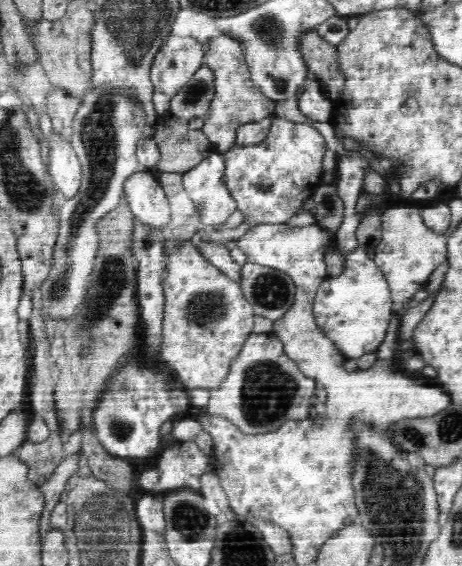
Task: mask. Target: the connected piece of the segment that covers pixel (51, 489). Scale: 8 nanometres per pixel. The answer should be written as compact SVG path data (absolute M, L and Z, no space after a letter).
M80 452L67 456L63 459L59 466L54 470L54 473L41 485L41 493L44 496L46 506L43 509L41 516L41 535L44 537L51 530L49 518L55 505L60 501L59 497L66 490L66 486L71 475L76 471L78 464L83 460Z

